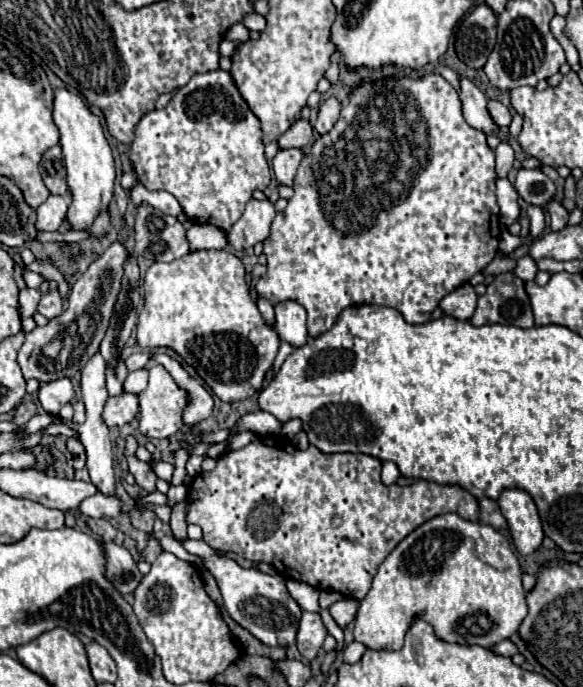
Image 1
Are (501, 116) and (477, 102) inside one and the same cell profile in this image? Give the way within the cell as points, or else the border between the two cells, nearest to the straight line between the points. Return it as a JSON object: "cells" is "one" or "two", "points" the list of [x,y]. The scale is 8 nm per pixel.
{"cells":"two","points":[[490,97],[488,99],[487,110],[489,111],[489,114],[491,115],[493,122],[498,127]]}

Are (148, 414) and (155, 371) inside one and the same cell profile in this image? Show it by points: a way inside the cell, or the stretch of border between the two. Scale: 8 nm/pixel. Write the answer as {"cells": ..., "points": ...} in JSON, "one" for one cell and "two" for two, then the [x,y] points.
{"cells":"one","points":[[151,393]]}

